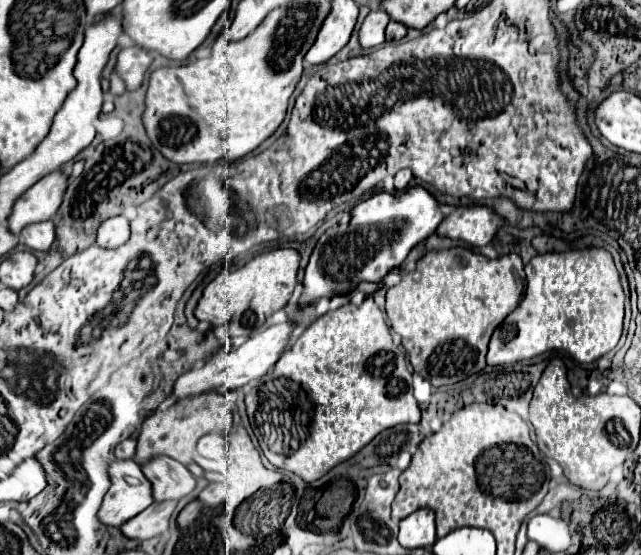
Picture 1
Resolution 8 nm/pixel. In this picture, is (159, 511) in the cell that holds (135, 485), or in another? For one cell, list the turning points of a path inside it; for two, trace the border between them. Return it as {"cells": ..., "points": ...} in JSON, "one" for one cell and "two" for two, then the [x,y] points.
{"cells":"two","points":[[121,527],[122,524],[134,519],[134,516],[138,516],[140,512],[146,511],[146,508],[149,508],[150,504],[155,501]]}

